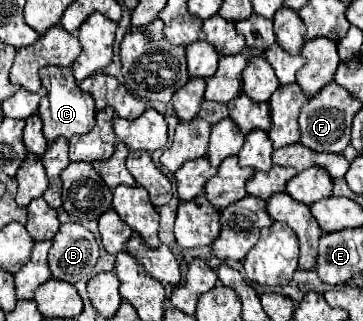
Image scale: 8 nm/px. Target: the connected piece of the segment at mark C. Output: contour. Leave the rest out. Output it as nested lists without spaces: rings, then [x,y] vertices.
[[[47,66],[39,70],[41,84],[47,90],[47,94],[41,98],[39,106],[39,116],[43,120],[43,136],[47,142],[53,142],[57,138],[73,138],[91,132],[95,126],[95,102],[93,98],[79,90],[75,78],[71,76],[71,68],[57,68],[57,66]]]

